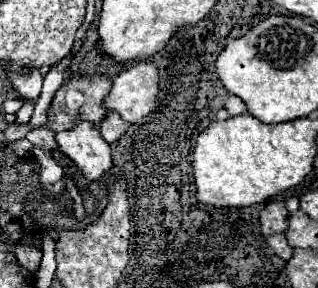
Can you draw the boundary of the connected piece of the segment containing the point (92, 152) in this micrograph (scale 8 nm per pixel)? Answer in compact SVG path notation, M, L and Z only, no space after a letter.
M78 122L70 130L56 132L56 142L90 182L102 180L112 168L110 146L100 138L92 122Z

